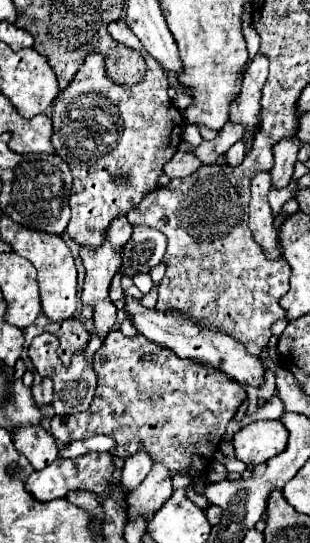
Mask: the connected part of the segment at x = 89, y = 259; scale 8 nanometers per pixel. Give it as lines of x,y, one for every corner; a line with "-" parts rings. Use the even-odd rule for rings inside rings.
116,218
116,222
112,222
112,226
108,226
108,242
104,242
104,246
100,246
100,250
88,250
86,246
82,246
82,250
80,250
80,258
86,268
86,280
84,280
84,290
82,290
80,300
82,300
82,304
92,306
92,310
94,310
92,334
98,336
100,340
106,340
108,332
116,324
116,306
110,298
110,284
112,284
114,274
120,270
120,246
130,238
130,234
132,234
132,226
126,222
126,218

